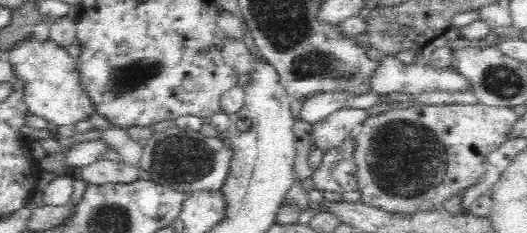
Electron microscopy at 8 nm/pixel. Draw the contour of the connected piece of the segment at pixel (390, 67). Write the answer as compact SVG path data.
M383 55L380 67L376 69L374 77L372 77L372 92L376 94L392 94L392 93L406 93L410 97L419 97L423 94L431 93L431 91L440 91L446 94L469 93L472 91L472 84L470 80L464 75L455 72L450 67L448 68L434 68L430 63L405 64L398 60L396 56Z

